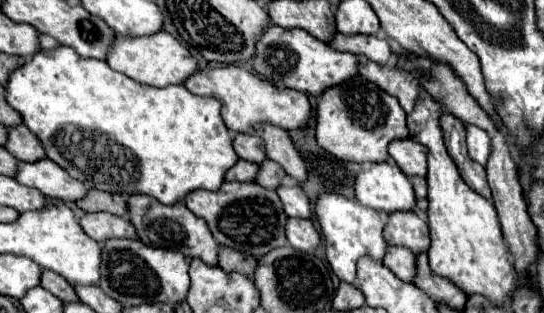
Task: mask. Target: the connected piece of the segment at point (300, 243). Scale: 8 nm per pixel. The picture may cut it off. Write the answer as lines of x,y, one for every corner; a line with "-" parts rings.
288,218
286,238
298,250
316,250
320,244
320,234
316,232
312,220
308,218

